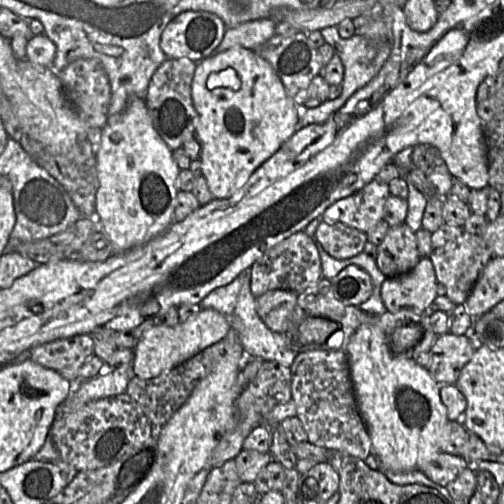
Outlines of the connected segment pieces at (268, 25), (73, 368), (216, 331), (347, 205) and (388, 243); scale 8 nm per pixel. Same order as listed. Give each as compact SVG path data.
M266 18L248 21L234 28L227 28L221 43L210 57L234 46L255 51L258 46L275 35L276 24L277 22L272 18Z
M78 334L37 345L29 351L33 362L75 381L79 368L93 355L93 342L88 334Z
M200 309L193 319L174 327L157 323L143 334L133 349L132 377L155 378L219 342L227 335L229 329L229 317L213 309Z
M376 177L357 192L337 200L322 214L324 221L339 221L364 233L383 219L389 186Z
M405 222L389 226L384 239L377 246L375 261L379 270L386 277L396 277L411 271L419 260L415 232Z

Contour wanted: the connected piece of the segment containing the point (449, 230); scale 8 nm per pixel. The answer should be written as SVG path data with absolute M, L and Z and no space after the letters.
M443 223L431 237L430 259L435 269L437 282L446 287L446 297L456 306L465 304L474 284L484 267L492 259L483 238L467 232L463 227Z

